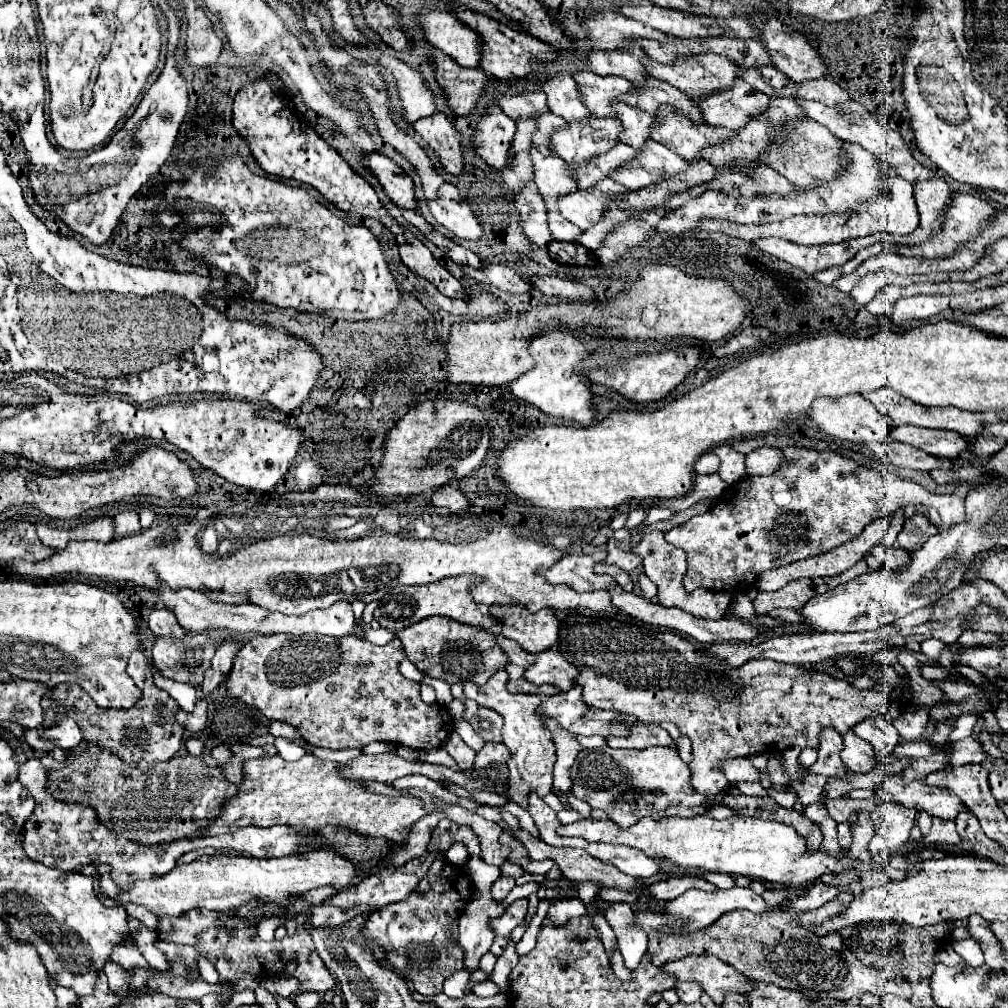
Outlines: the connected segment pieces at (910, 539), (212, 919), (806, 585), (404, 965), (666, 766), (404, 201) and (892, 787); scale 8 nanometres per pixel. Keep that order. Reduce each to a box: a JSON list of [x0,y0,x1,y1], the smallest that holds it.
[[897,511,937,553],[159,909,335,993],[753,577,841,615],[363,857,471,995],[571,747,717,827],[363,153,415,209],[883,775,967,819]]

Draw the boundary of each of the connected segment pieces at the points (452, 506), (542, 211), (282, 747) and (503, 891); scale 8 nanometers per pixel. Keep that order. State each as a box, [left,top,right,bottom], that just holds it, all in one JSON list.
[[433,485,471,513],[515,195,553,247],[275,739,305,761],[491,877,515,901]]

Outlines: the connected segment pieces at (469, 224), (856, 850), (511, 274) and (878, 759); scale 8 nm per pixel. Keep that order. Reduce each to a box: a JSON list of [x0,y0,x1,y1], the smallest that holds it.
[[427,183,483,239],[849,811,875,867],[461,263,531,293],[853,717,899,765]]

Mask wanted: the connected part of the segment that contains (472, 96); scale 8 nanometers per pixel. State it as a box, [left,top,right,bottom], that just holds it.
[431,57,489,115]

